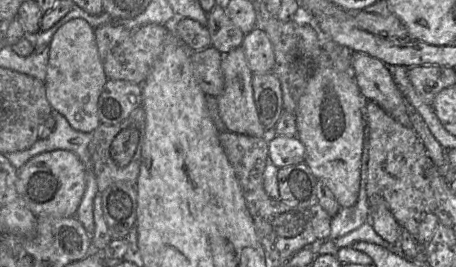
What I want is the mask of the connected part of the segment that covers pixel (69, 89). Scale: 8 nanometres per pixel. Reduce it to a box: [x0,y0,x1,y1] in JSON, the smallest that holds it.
[45,18,107,133]

